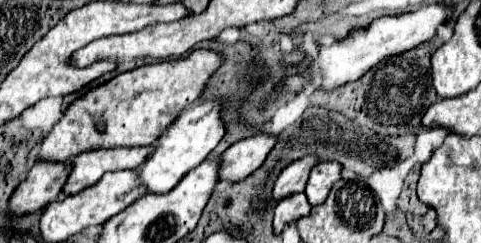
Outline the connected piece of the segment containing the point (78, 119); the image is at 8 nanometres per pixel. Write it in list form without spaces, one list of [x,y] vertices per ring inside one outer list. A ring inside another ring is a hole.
[[[192,50],[186,58],[140,66],[90,88],[66,108],[64,116],[40,142],[40,150],[34,154],[34,160],[68,162],[88,148],[150,146],[172,124],[180,110],[202,94],[206,80],[218,66],[220,56],[216,52]],[[98,124],[104,124],[106,128],[98,130]]]

